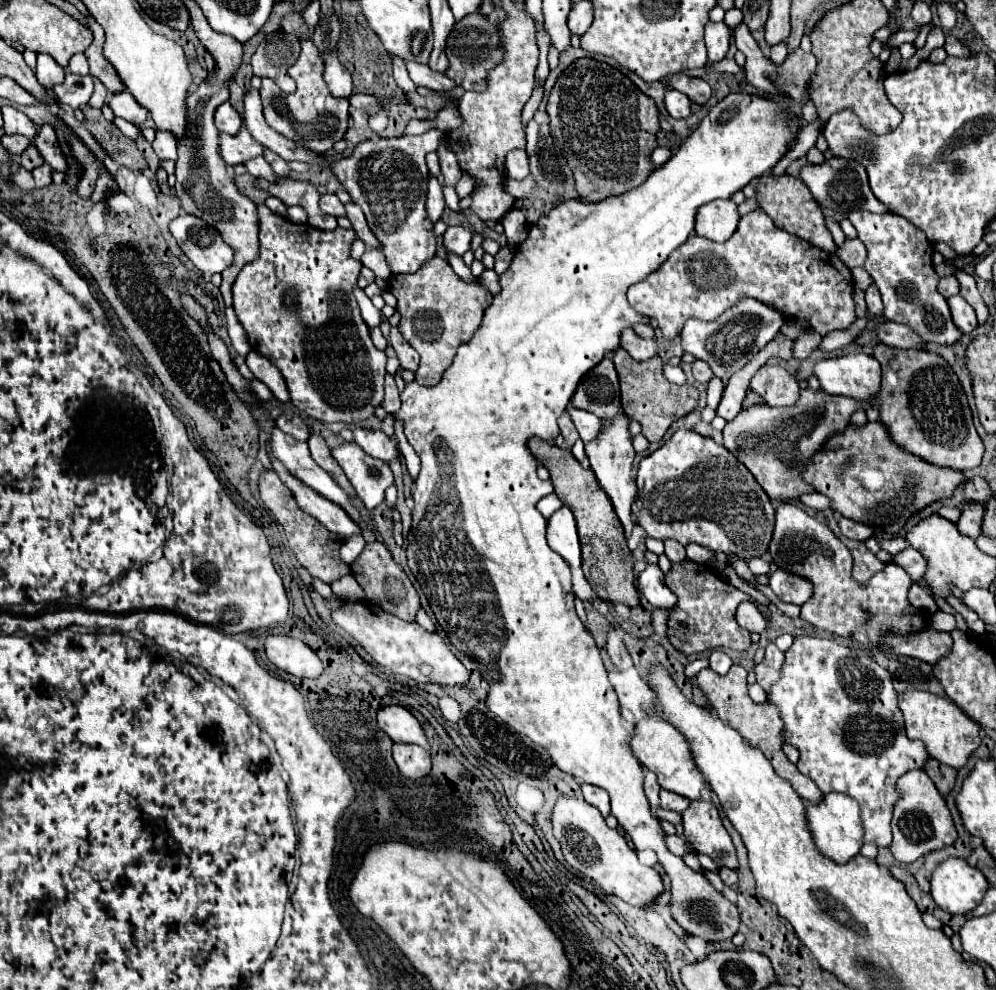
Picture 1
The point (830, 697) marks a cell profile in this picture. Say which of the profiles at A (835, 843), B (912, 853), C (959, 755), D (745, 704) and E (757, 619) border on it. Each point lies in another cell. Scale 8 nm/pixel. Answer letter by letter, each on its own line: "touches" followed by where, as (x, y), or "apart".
A: touches (858, 807)
B: touches (896, 800)
C: touches (905, 729)
D: touches (779, 718)
E: apart

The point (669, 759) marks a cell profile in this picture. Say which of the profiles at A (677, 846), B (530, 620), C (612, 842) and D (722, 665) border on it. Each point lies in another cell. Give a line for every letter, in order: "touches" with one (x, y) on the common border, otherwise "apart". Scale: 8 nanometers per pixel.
A: apart
B: touches (634, 754)
C: apart
D: apart

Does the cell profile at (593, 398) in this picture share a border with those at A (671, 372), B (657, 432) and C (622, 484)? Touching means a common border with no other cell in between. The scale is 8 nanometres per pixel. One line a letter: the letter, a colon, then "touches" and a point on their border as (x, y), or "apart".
A: apart
B: touches (618, 383)
C: touches (614, 418)

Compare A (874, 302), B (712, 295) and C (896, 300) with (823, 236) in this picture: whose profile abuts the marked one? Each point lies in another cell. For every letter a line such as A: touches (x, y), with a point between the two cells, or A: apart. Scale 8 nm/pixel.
A: apart
B: touches (794, 234)
C: apart

